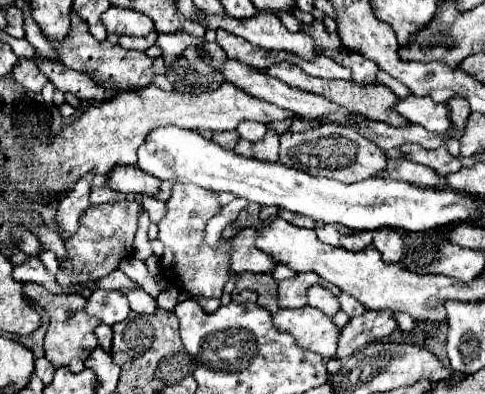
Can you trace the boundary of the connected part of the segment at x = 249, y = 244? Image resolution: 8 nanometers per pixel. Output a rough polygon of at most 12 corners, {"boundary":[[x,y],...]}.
{"boundary":[[254,229],[230,241],[230,269],[270,273],[274,261],[254,245]]}

